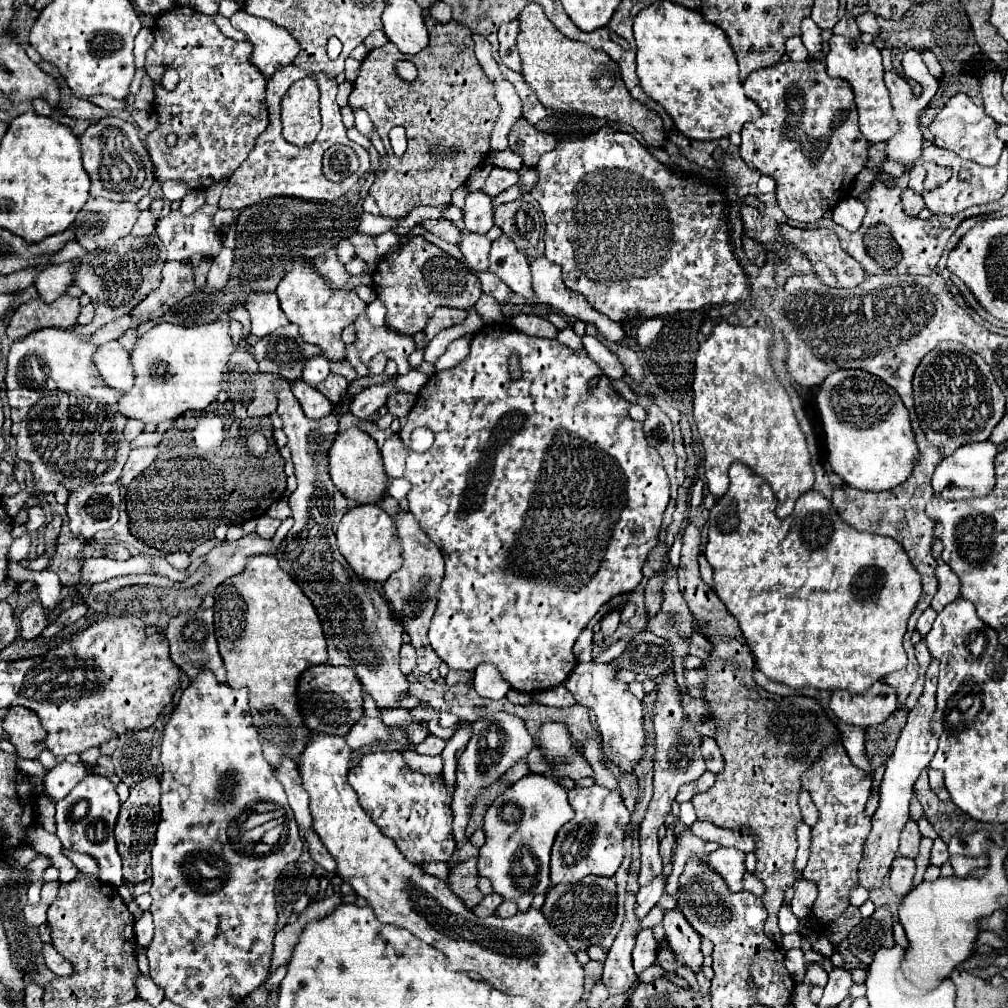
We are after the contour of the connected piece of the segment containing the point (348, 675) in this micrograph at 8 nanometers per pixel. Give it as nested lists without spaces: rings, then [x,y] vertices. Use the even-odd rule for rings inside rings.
[[[310,667],[300,679],[298,701],[302,701],[300,711],[304,715],[306,727],[316,733],[346,737],[350,727],[362,717],[362,685],[350,667]]]

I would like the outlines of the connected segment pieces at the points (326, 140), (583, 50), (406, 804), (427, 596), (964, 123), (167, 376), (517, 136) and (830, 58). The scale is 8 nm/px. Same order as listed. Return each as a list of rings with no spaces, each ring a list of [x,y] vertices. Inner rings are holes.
[[[288,65],[280,71],[276,71],[270,79],[268,79],[268,93],[266,93],[266,101],[268,101],[268,111],[270,111],[270,125],[268,129],[258,137],[256,147],[252,149],[252,153],[248,155],[248,159],[232,173],[232,177],[228,179],[222,197],[220,197],[220,209],[244,209],[250,207],[258,201],[270,199],[270,197],[300,197],[300,199],[308,199],[308,201],[334,201],[338,197],[342,197],[356,181],[360,181],[366,171],[370,169],[370,157],[368,151],[356,143],[352,143],[346,137],[346,127],[342,123],[340,117],[340,107],[336,103],[336,93],[338,93],[338,83],[334,77],[328,77],[324,73],[310,74],[296,65]],[[304,77],[314,77],[320,85],[320,113],[322,113],[322,129],[316,137],[316,141],[312,145],[306,147],[296,147],[286,143],[286,139],[282,137],[282,123],[280,123],[280,103],[284,99],[284,95],[288,88],[297,80]],[[330,145],[348,145],[358,153],[358,161],[360,167],[356,171],[356,177],[348,177],[344,181],[330,181],[324,177],[322,173],[322,153],[330,147]]]
[[[530,3],[520,13],[518,53],[522,59],[522,75],[526,83],[536,91],[536,97],[544,107],[554,111],[580,111],[610,121],[632,125],[650,147],[664,145],[664,127],[656,111],[636,101],[620,75],[620,67],[604,51],[596,51],[586,43],[570,41],[564,37],[544,15],[538,3]]]
[[[376,751],[364,755],[360,765],[350,769],[348,779],[362,809],[372,817],[382,835],[396,841],[410,863],[450,861],[456,843],[452,841],[452,791],[446,787],[444,775],[424,775],[408,769],[402,751]]]
[[[398,511],[398,515],[394,517],[394,523],[396,523],[396,533],[398,533],[398,539],[402,543],[402,549],[404,549],[404,563],[400,567],[400,571],[392,573],[392,577],[388,577],[388,581],[384,583],[384,593],[386,593],[386,599],[396,615],[396,619],[404,625],[408,637],[410,637],[410,643],[416,647],[416,653],[418,653],[418,669],[422,673],[428,673],[432,669],[438,669],[442,659],[434,653],[434,649],[430,647],[430,641],[428,641],[428,627],[430,627],[430,619],[434,615],[434,609],[436,609],[436,593],[438,593],[438,585],[444,577],[444,563],[442,563],[442,551],[430,541],[428,535],[424,535],[424,531],[420,529],[418,521],[412,517],[412,513],[406,513],[402,515]]]
[[[964,93],[950,97],[946,107],[930,123],[930,131],[934,135],[934,145],[960,155],[962,159],[968,159],[968,161],[974,161],[974,163],[980,163],[986,167],[996,165],[1000,159],[1000,153],[1004,149],[1004,141],[1000,141],[996,137],[996,129],[998,129],[998,123]]]
[[[214,321],[206,325],[196,327],[184,327],[184,325],[172,325],[172,323],[160,323],[152,327],[148,333],[144,333],[130,359],[136,373],[136,383],[130,391],[124,393],[120,401],[120,411],[128,419],[140,419],[144,423],[162,423],[166,419],[176,419],[184,411],[200,411],[206,409],[220,393],[222,375],[228,371],[228,359],[234,353],[238,345],[230,339],[230,323],[228,321]]]
[[[520,117],[516,121],[516,125],[512,127],[512,131],[508,133],[508,147],[514,153],[520,153],[528,167],[536,167],[540,155],[544,155],[556,147],[556,139],[550,133],[538,131],[532,123],[528,123],[524,117]]]
[[[832,35],[830,51],[826,55],[826,67],[828,75],[840,77],[848,81],[854,89],[856,95],[856,107],[860,115],[860,131],[870,143],[880,143],[888,141],[896,131],[898,131],[898,121],[894,119],[892,105],[890,105],[890,93],[884,85],[884,69],[882,69],[882,57],[880,51],[874,45],[866,45],[860,39],[852,37],[842,37],[842,35]]]

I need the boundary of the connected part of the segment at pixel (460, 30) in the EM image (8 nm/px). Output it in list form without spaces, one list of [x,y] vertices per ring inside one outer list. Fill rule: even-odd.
[[[426,15],[424,19],[426,19],[428,33],[430,33],[428,47],[416,55],[398,53],[394,45],[390,45],[392,51],[386,51],[386,47],[370,51],[368,57],[362,61],[362,69],[358,73],[358,79],[354,81],[354,91],[350,93],[350,99],[348,99],[350,109],[364,109],[370,115],[386,147],[388,167],[374,181],[370,195],[378,203],[380,213],[392,219],[402,219],[420,205],[432,205],[432,207],[448,205],[452,191],[464,185],[472,169],[486,161],[488,151],[490,151],[488,141],[490,141],[492,125],[500,115],[500,105],[494,97],[494,83],[484,75],[478,59],[474,57],[472,31],[466,25],[456,23],[456,21],[438,23],[430,15]],[[396,61],[414,63],[418,69],[418,77],[414,81],[404,81],[396,73]],[[396,125],[402,125],[408,137],[408,151],[400,159],[392,153],[392,147],[388,141],[388,131]]]

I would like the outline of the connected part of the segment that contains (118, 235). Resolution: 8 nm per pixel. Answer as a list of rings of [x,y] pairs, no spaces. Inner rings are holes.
[[[90,197],[74,221],[76,241],[88,251],[108,247],[132,231],[138,215],[140,209],[136,203],[114,203]]]

